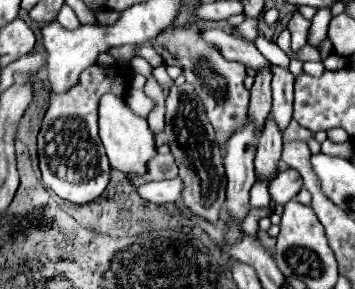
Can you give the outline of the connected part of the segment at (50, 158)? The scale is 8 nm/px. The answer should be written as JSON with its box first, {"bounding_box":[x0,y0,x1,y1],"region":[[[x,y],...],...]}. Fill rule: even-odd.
{"bounding_box":[38,64,130,204],"region":[[[94,64],[82,72],[80,82],[74,88],[70,88],[64,94],[50,94],[50,108],[44,116],[42,130],[38,134],[38,158],[40,158],[40,172],[42,172],[44,186],[48,190],[52,190],[56,196],[60,196],[68,202],[86,204],[104,192],[108,178],[110,178],[110,166],[106,166],[106,152],[104,152],[100,136],[98,136],[98,100],[102,94],[108,94],[108,92],[112,92],[116,96],[126,96],[128,88],[130,88],[128,84],[130,84],[130,74],[126,70],[122,70],[118,66],[102,68],[102,66]],[[62,134],[74,134],[74,146],[72,146],[74,152],[64,150]]]}

